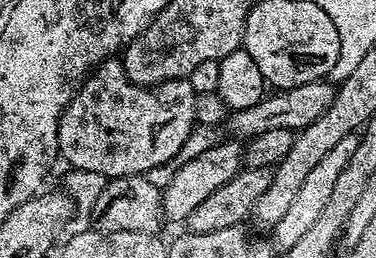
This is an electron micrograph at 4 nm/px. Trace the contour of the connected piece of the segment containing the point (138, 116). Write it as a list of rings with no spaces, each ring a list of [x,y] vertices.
[[[112,58],[110,60],[103,60],[101,63],[91,69],[90,76],[79,85],[79,89],[75,91],[75,96],[67,105],[59,119],[59,129],[57,130],[57,138],[59,139],[59,156],[62,159],[67,159],[72,169],[80,168],[81,170],[93,170],[93,174],[101,174],[108,178],[116,176],[142,176],[144,174],[151,174],[154,168],[159,168],[162,164],[167,164],[183,147],[187,144],[187,139],[191,136],[191,131],[197,128],[195,122],[195,91],[191,85],[190,79],[184,78],[181,80],[167,80],[163,84],[134,84],[129,78],[129,74],[125,74],[125,66],[122,59]]]

